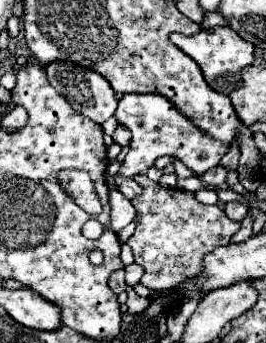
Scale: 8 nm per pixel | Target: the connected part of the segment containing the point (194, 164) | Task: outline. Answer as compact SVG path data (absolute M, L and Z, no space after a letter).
M153 93L123 95L119 101L119 107L115 111L115 117L119 123L127 125L129 131L133 133L129 153L119 169L119 175L123 175L123 177L135 177L139 173L147 173L147 169L153 165L153 161L163 155L177 157L195 175L203 175L205 171L217 167L229 149L225 143L199 131L187 117L183 117L173 107L173 103L169 99L163 99L161 95L153 95Z

